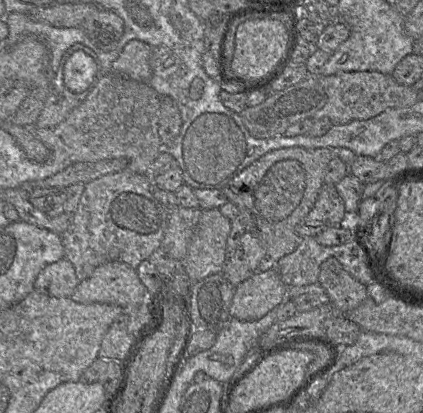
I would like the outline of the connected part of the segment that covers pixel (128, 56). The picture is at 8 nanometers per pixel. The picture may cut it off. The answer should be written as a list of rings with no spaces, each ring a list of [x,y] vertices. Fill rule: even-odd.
[[[131,40],[113,62],[111,71],[149,84],[152,77],[150,58],[151,48],[148,44],[140,40]]]

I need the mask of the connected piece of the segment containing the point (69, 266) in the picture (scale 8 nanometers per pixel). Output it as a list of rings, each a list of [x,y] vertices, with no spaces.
[[[62,258],[40,271],[34,282],[34,290],[57,298],[71,297],[79,282],[73,264]]]

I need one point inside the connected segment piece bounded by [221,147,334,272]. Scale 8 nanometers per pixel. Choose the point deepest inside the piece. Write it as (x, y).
(275, 192)

